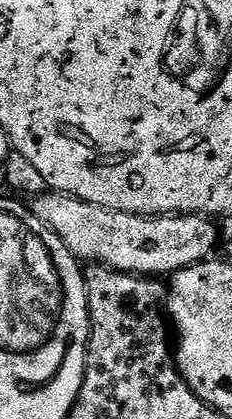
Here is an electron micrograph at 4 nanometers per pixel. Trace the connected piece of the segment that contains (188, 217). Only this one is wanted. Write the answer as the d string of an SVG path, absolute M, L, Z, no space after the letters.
M49 190L46 192L41 192L38 196L31 197L30 204L32 204L32 208L30 207L30 212L33 217L39 223L45 224L50 231L53 232L58 238L62 238L62 242L69 248L70 251L76 255L76 259L81 262L91 262L96 266L103 266L105 268L113 268L116 272L130 272L133 276L146 276L149 278L164 278L173 272L177 272L178 270L182 270L183 268L189 268L192 264L199 264L202 260L207 260L209 257L213 255L212 252L216 248L216 228L211 219L207 216L201 216L199 214L169 214L167 216L139 216L138 214L134 214L133 212L119 212L118 210L114 210L113 208L103 208L102 206L98 206L97 204L91 204L90 202L86 202L82 198L78 198L77 196L71 196L69 192L58 192L55 190Z

